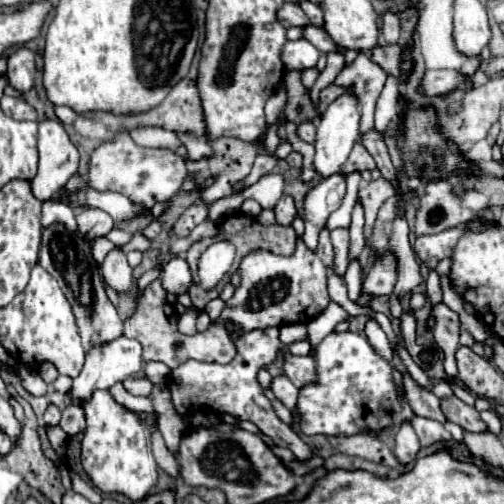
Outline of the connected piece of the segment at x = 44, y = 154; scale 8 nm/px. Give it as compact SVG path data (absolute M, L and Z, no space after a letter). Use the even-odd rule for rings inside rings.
M39 121L37 149L39 171L31 181L31 191L39 201L47 201L77 173L79 153L59 121Z

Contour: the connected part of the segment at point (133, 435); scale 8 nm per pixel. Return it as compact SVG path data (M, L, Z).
M95 391L91 395L91 399L87 399L85 403L77 403L73 399L73 405L79 405L85 411L87 417L87 429L85 429L85 437L83 437L83 449L81 449L81 465L85 469L85 473L91 477L91 481L101 489L101 491L117 491L127 495L129 499L137 501L143 499L145 495L149 495L151 487L157 481L157 463L153 459L151 453L151 437L149 437L149 427L139 423L139 417L133 415L131 411L127 411L125 407L121 407L119 403L113 401L113 397L107 391Z

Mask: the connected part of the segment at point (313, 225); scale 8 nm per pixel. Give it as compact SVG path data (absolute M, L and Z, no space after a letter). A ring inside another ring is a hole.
M331 175L321 179L315 187L311 187L303 201L303 217L305 217L305 245L315 251L319 233L325 229L329 215L341 205L345 195L345 179L341 175Z

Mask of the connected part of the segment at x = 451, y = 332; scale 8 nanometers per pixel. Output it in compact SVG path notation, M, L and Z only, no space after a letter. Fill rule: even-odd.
M445 303L433 305L431 317L435 321L435 325L433 325L435 341L445 353L445 373L449 377L455 377L457 375L455 351L459 347L459 317Z

